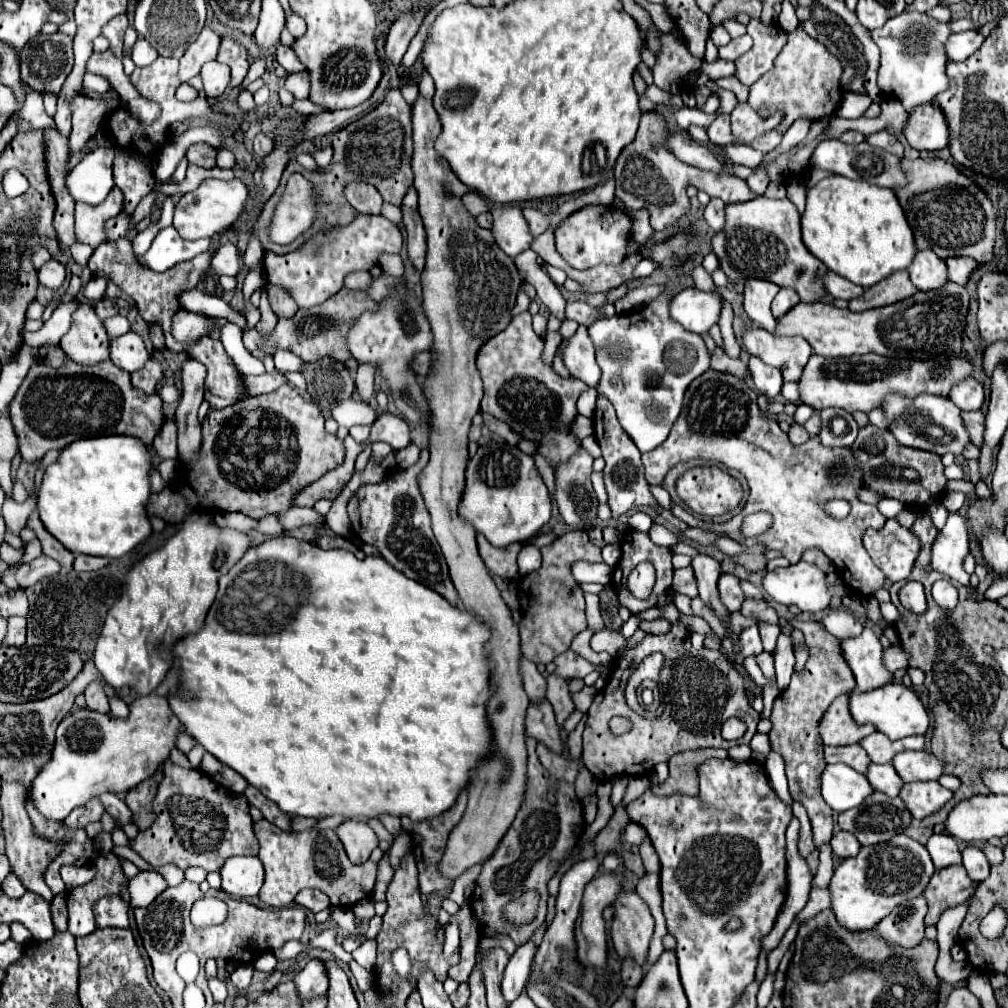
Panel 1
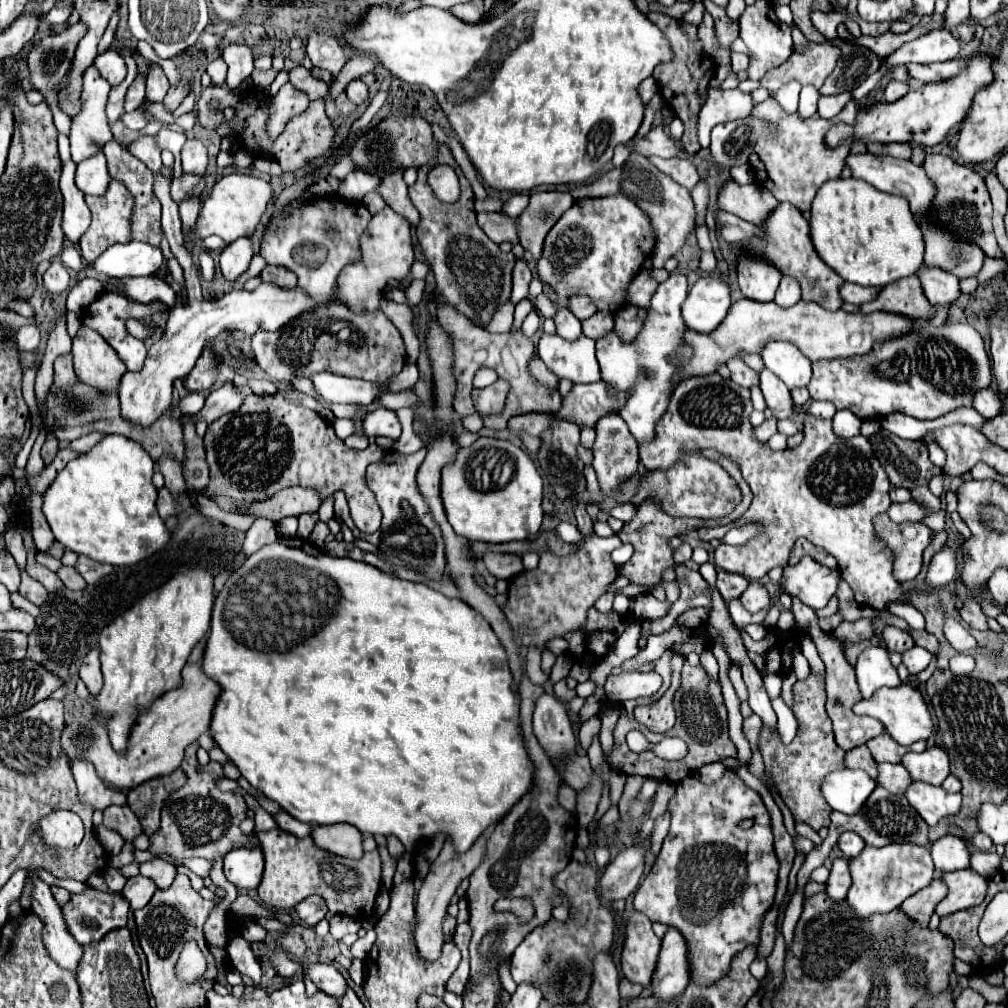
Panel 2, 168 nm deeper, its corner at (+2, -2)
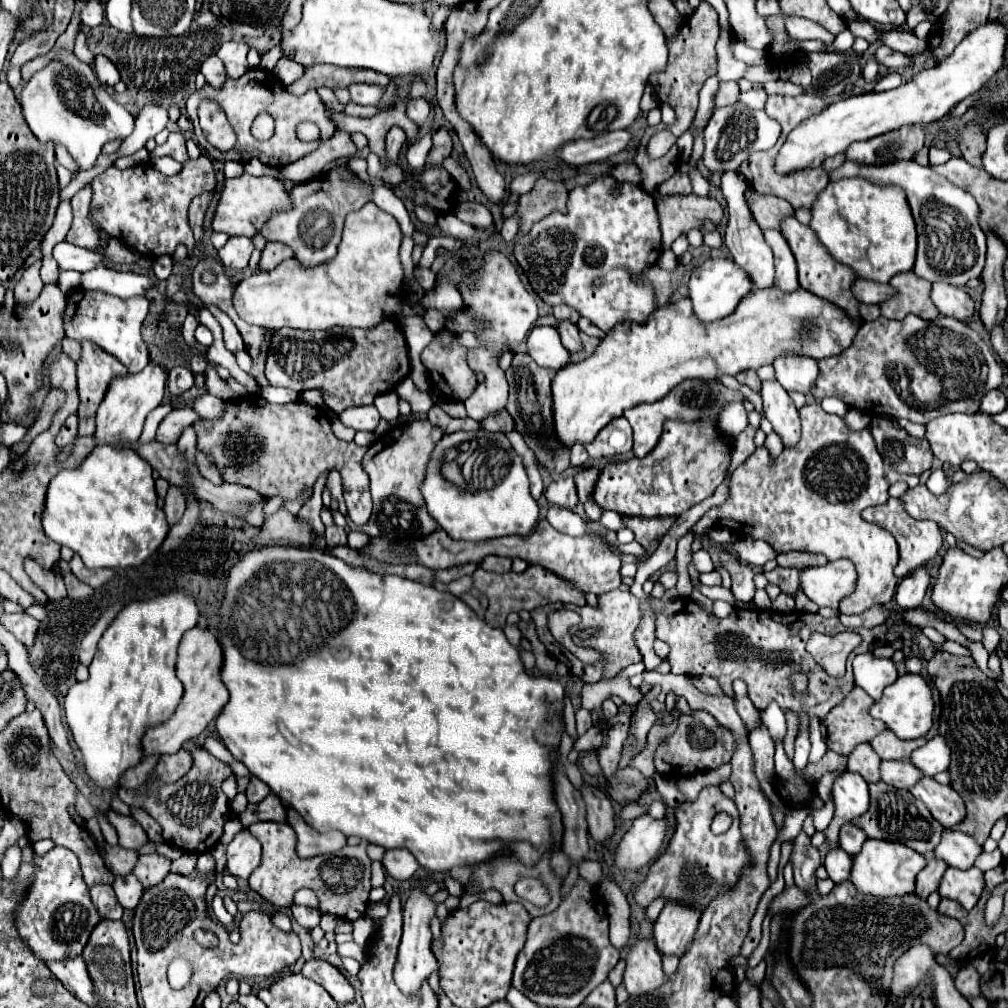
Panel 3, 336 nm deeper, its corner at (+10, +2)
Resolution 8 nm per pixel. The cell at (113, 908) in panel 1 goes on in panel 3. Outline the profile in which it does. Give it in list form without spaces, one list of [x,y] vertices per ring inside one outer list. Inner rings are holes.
[[[54,846],[44,856],[34,854],[32,862],[36,868],[34,880],[28,886],[24,900],[12,914],[22,942],[42,962],[80,956],[92,928],[100,922],[100,916],[90,900],[86,882],[82,880],[78,858],[68,848]]]

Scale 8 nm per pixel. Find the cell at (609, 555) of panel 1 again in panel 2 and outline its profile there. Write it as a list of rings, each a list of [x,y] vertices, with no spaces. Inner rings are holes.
[[[622,544],[620,548],[616,548],[616,550],[612,552],[612,562],[614,562],[614,564],[618,564],[618,566],[622,566],[630,556],[632,556],[632,546]]]

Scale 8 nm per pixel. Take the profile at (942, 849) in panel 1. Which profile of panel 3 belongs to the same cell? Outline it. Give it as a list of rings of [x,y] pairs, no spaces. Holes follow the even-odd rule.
[[[944,830],[940,844],[934,850],[936,858],[948,862],[948,866],[968,870],[974,866],[974,860],[982,854],[982,846],[968,834],[958,830]]]

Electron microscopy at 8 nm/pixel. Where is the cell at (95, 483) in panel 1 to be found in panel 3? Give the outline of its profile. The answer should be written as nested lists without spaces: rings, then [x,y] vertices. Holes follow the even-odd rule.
[[[96,446],[78,470],[62,470],[52,478],[42,516],[44,532],[50,540],[74,550],[86,568],[132,568],[150,558],[164,542],[170,526],[164,510],[158,506],[152,468],[134,450],[116,450],[112,446]]]

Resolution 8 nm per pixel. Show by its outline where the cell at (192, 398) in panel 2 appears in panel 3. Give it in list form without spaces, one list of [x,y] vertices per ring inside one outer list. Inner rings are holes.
[[[206,394],[204,398],[200,396],[200,398],[194,400],[194,410],[196,410],[202,418],[218,420],[218,418],[222,416],[222,412],[224,412],[224,402],[218,400],[218,398],[214,398],[214,396],[210,396],[210,394]]]

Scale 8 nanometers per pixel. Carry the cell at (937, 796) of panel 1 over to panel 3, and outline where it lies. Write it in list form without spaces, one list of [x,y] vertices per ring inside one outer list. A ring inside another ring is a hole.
[[[924,778],[920,780],[910,792],[920,798],[932,816],[944,824],[944,828],[952,828],[960,824],[966,816],[966,806],[960,794],[952,786],[938,784],[934,778]]]

